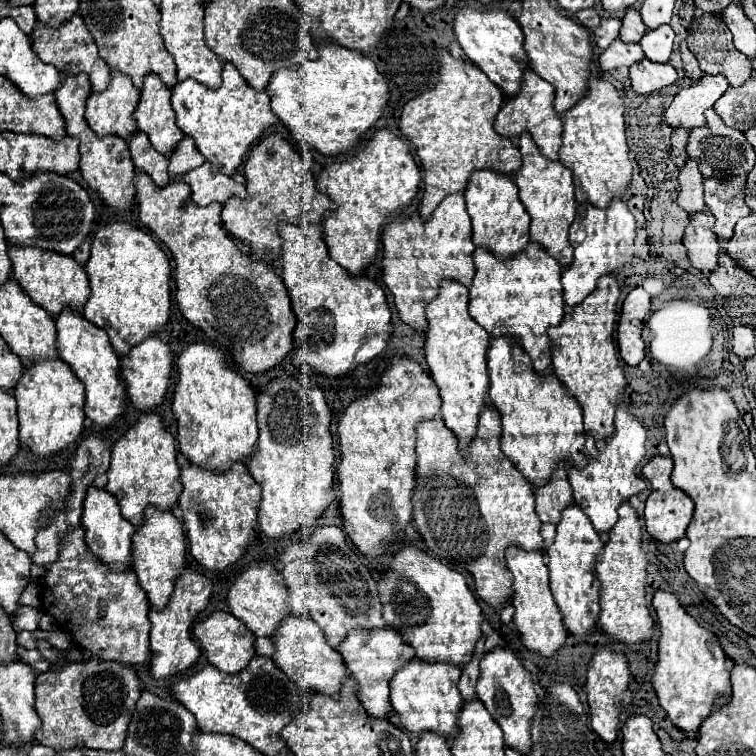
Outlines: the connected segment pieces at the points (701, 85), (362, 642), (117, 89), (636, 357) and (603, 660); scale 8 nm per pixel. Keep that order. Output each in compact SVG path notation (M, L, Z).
M705 74L693 86L683 88L675 94L665 114L667 124L671 128L685 128L685 130L703 126L705 110L711 108L727 88L729 88L729 82L721 74L715 74L715 76Z
M391 628L383 630L351 630L347 638L341 642L339 654L343 656L349 672L359 684L359 698L363 708L373 718L389 718L391 702L389 702L389 682L397 674L401 666L405 666L411 658L415 658L415 650L403 642L401 634Z
M111 70L111 84L101 94L91 94L87 100L85 120L91 130L103 138L107 134L129 140L137 132L133 112L139 104L141 92L133 86L131 78Z
M641 286L633 288L621 306L617 344L621 358L629 366L639 366L639 362L645 358L645 342L641 338L641 330L649 310L651 296Z
M601 648L589 666L587 672L587 700L589 700L589 710L591 710L591 728L595 734L605 742L613 744L617 740L617 730L619 730L619 716L623 712L623 694L629 688L629 666L627 666L627 656L623 652L615 654L605 648Z

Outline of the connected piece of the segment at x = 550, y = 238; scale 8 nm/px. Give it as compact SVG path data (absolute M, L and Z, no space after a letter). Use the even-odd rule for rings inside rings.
M527 132L519 136L517 146L523 158L523 166L519 168L513 180L519 188L519 200L523 202L525 210L531 216L529 238L531 242L543 246L545 252L549 252L549 256L553 256L563 268L567 268L573 262L573 246L569 244L569 226L575 220L575 212L577 212L577 202L573 196L575 186L571 178L573 174L561 162L545 160Z

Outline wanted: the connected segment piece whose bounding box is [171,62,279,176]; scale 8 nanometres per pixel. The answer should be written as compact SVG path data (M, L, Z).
M231 62L223 68L221 88L209 90L199 82L185 80L173 88L171 104L177 116L177 126L183 134L193 138L197 150L213 166L213 174L221 172L233 176L253 144L259 142L263 132L279 122L279 118L269 108L267 92L257 92L249 88L249 84L241 78Z

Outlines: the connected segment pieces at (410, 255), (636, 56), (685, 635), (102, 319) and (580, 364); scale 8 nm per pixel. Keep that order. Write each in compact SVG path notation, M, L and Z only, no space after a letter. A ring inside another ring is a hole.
M463 194L447 196L437 206L437 210L433 212L433 218L429 222L423 222L421 216L413 216L399 224L389 224L385 228L385 232L383 232L383 282L395 296L395 306L399 310L399 316L407 326L411 326L413 330L419 330L419 332L427 332L425 306L437 298L441 280L451 278L455 282L461 282L467 288L471 286L473 276L475 276L473 250L475 250L475 244L471 242L471 218L467 214Z
M617 38L599 58L599 66L603 72L609 72L619 66L633 66L633 62L641 62L643 58L645 54L639 44L625 44Z
M657 590L653 596L653 608L659 618L661 640L659 662L651 684L673 726L687 732L685 736L697 738L703 720L707 720L713 710L731 694L729 670L725 666L727 656L721 650L719 640L709 630L701 628L693 618L689 618L673 594Z
M127 222L103 226L95 234L85 270L91 282L91 298L85 304L83 316L107 332L121 358L143 342L143 338L157 334L169 322L171 264L161 246L143 230Z
M607 274L597 282L595 292L587 296L583 304L575 308L567 308L563 322L549 330L551 340L555 340L553 372L561 380L569 396L573 396L579 402L583 410L585 434L593 436L595 442L605 440L613 434L615 408L627 386L627 380L613 344L617 300L619 300L619 284L613 274Z

